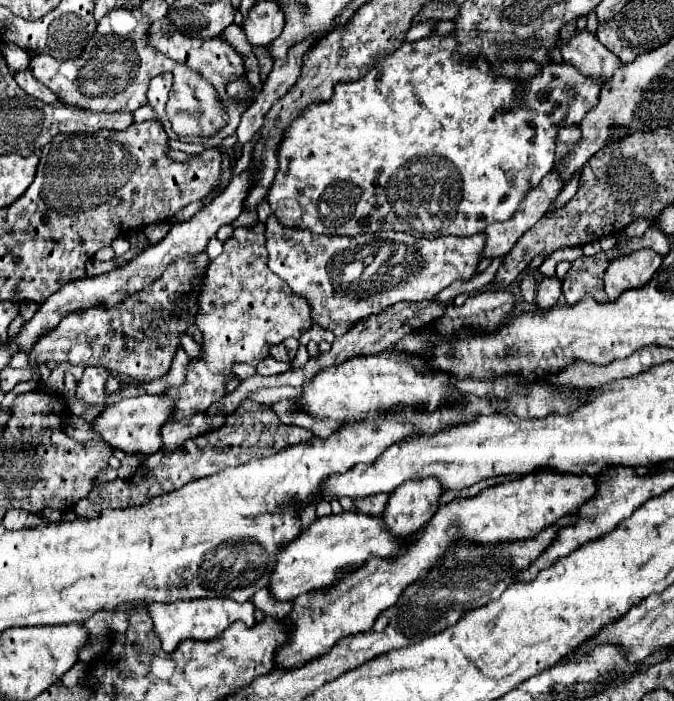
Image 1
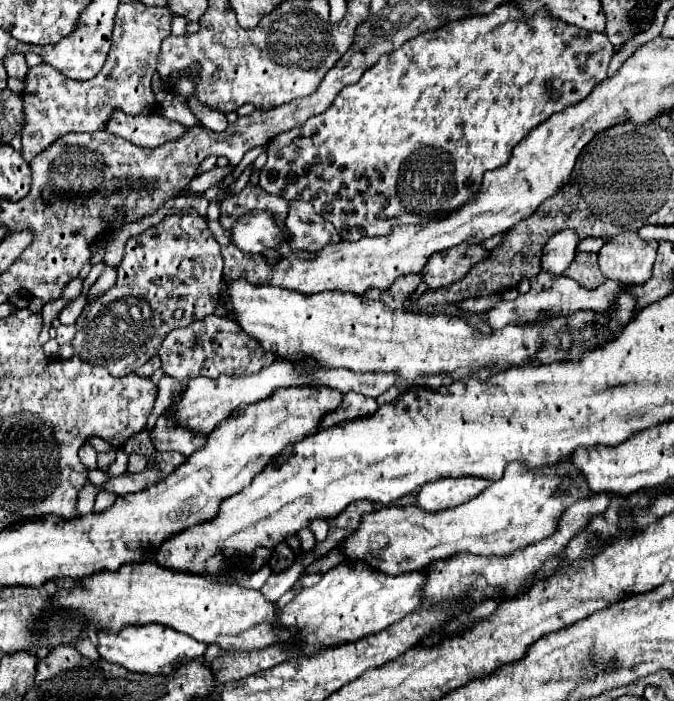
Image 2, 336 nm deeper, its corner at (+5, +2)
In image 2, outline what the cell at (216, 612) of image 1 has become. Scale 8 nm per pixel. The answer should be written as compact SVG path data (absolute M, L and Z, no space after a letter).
M125 626L125 630L119 630L119 634L101 632L97 636L101 658L141 674L171 674L179 664L197 660L207 650L203 642L197 642L185 634L177 634L177 630L169 626Z

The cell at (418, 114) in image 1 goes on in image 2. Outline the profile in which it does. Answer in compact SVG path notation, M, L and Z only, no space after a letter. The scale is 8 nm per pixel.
M501 4L487 16L469 16L461 18L457 22L449 22L441 28L427 30L425 34L419 34L417 38L411 38L405 42L403 48L393 50L391 54L383 54L377 66L371 66L365 70L361 80L353 86L345 86L341 94L335 98L333 106L325 110L325 114L309 118L303 126L297 126L293 130L287 130L285 134L279 134L269 142L267 146L267 164L261 168L259 186L277 196L285 196L287 200L303 200L317 208L317 212L331 222L343 236L343 240L359 240L363 236L379 236L389 234L395 226L403 224L425 224L425 222L437 222L447 218L449 212L457 210L465 202L469 202L481 188L483 174L487 170L501 168L509 162L511 150L541 122L545 122L551 114L565 110L571 104L581 102L605 76L607 68L613 56L613 44L609 38L601 32L587 32L579 26L549 18L543 10L537 12L533 18L527 18L521 14L519 8Z

